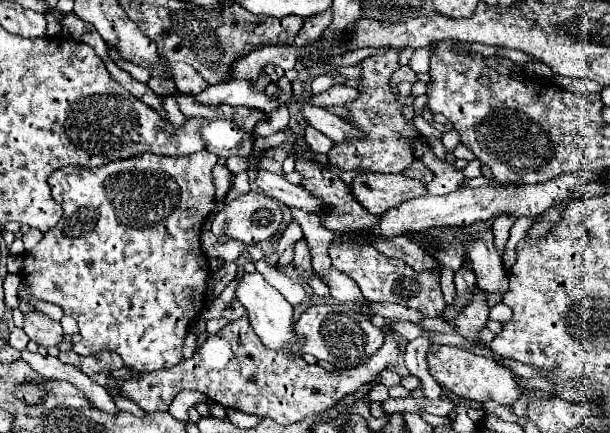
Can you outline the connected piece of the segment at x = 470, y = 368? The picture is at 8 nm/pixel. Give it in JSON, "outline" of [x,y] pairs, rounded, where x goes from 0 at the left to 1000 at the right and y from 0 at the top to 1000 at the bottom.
{"outline":[[[705,799],[698,813],[698,836],[711,878],[751,915],[784,928],[810,924],[816,933],[843,933],[849,919],[849,891],[839,873],[843,864],[833,850],[813,841],[807,827],[784,822],[757,799]]]}

